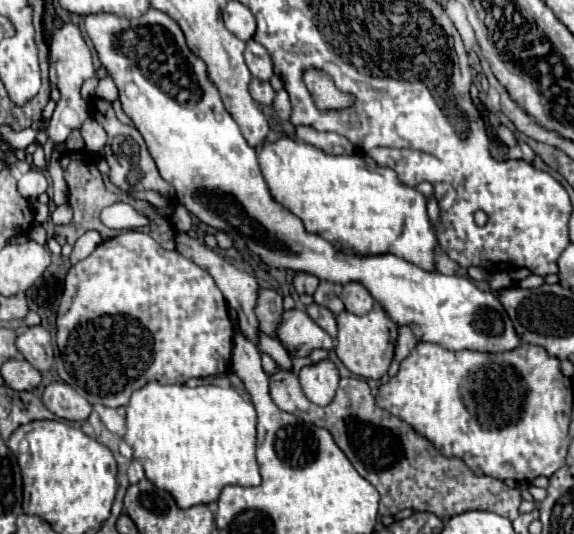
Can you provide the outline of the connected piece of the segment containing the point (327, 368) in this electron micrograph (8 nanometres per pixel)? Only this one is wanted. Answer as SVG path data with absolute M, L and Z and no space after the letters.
M325 358L315 364L303 366L299 372L299 382L301 382L305 396L311 402L325 406L335 396L335 390L339 384L339 370L329 358Z

